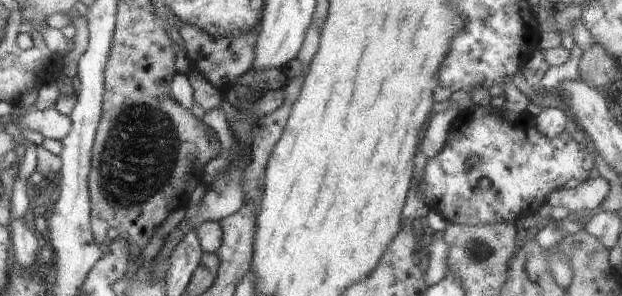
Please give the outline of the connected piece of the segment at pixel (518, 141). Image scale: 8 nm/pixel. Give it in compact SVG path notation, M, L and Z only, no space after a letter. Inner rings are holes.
M490 104L487 106L472 106L469 109L464 109L450 123L448 130L448 140L444 144L444 148L434 156L434 158L428 158L426 162L426 168L424 168L424 178L422 178L422 194L424 194L424 200L428 204L429 210L436 210L440 216L445 220L457 223L460 225L478 225L478 224L497 224L497 223L518 223L520 220L524 220L529 215L537 215L540 208L546 203L548 196L557 190L564 187L565 183L571 178L576 180L588 181L593 174L595 174L595 155L588 143L588 141L580 136L571 136L565 130L556 137L545 136L544 133L540 133L537 125L535 124L535 116L528 113L526 110L520 114L510 112L504 107L500 109L493 108ZM482 178L488 178L490 180L490 188L488 190L481 190L478 183Z

